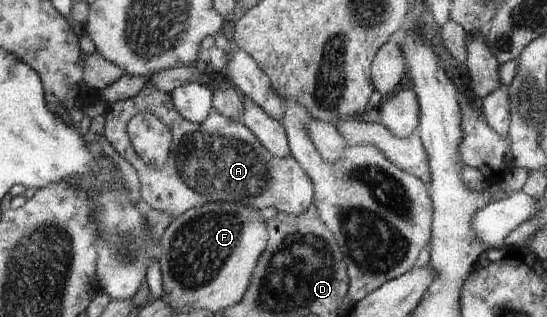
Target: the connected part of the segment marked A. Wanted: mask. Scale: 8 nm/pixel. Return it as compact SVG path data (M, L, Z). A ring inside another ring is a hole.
M147 83L141 92L133 98L114 102L107 106L105 111L105 129L104 136L111 143L115 151L129 162L137 171L141 183L141 199L149 203L156 211L178 217L190 209L206 205L207 203L242 203L248 205L256 211L266 209L266 207L275 207L278 212L284 212L290 215L302 215L304 211L310 209L310 205L315 203L315 185L311 177L302 169L302 166L293 155L288 159L274 157L262 143L255 133L248 129L242 122L228 119L226 115L212 113L204 123L196 123L185 118L183 114L176 109L172 95L165 91L158 91ZM148 111L152 115L159 117L161 121L167 123L173 133L173 142L171 147L171 156L164 169L154 169L148 163L144 163L142 157L136 155L136 149L128 137L128 125L137 113Z

